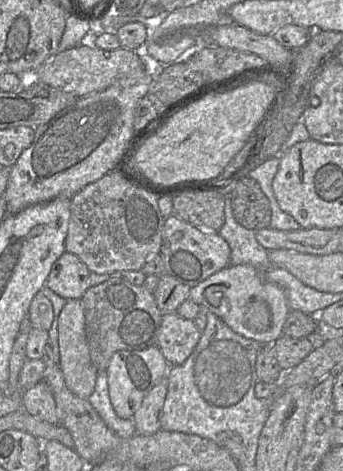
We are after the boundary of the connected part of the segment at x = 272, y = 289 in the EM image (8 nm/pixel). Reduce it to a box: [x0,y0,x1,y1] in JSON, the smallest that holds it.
[189,265,290,345]

